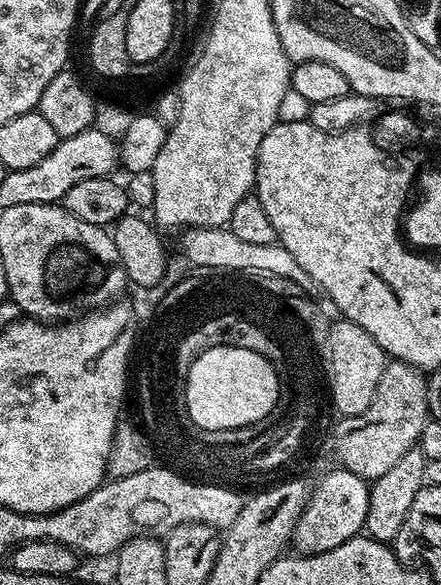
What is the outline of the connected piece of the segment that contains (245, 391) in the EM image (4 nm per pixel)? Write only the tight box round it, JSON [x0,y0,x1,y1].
[185,344,282,430]

